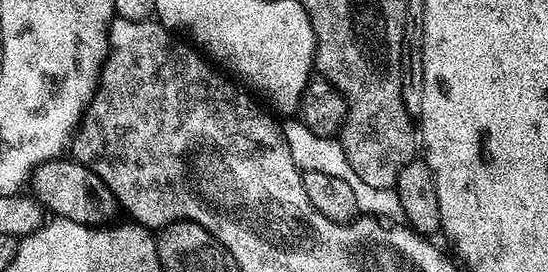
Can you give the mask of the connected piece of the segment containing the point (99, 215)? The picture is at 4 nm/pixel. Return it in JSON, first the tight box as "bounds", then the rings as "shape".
{"bounds":[29,156,117,226],"shape":[[[70,156],[54,158],[32,170],[29,193],[43,206],[44,211],[50,212],[56,218],[73,220],[77,224],[102,226],[114,219],[111,217],[115,210],[117,214],[113,192],[109,192],[99,176]]]}

